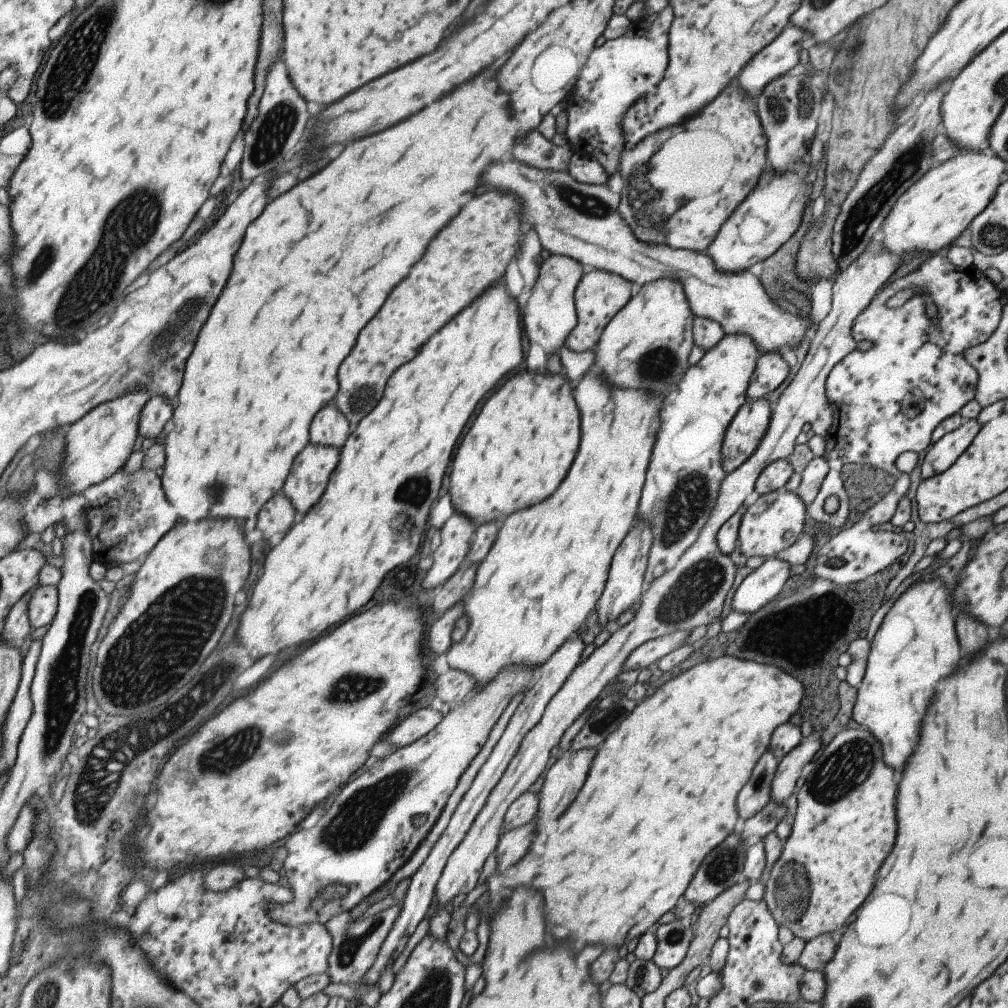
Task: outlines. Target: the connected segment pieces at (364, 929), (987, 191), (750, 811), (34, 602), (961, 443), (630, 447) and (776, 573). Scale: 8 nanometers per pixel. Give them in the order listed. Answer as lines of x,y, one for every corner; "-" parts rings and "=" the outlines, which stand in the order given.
396,904
365,919
351,920
348,912
342,912
324,922
323,925
332,938
332,949
328,956
326,970
331,982
356,985
362,980
378,955
382,942
386,939
399,913
400,904
=
989,150
959,151
955,156
931,167
915,184
912,184
896,201
886,216
878,236
884,247
892,253
897,253
901,259
918,251
940,252
943,246
951,244
957,236
967,231
967,226
993,198
997,187
1002,183
1001,174
1006,172
1006,164
1002,158
=
765,751
752,768
748,781
739,789
735,801
741,820
757,814
770,800
768,792
778,760
772,752
=
39,585
31,590
28,600
28,621
34,629
52,621
58,603
56,592
56,585
=
969,419
962,422
957,430
948,432
931,443
919,468
920,479
923,480
947,470
969,446
981,427
982,424
979,424
977,419
=
592,366
585,371
578,381
578,384
572,387
572,395
577,405
579,416
581,416
581,442
579,442
579,450
575,454
575,460
573,460
571,468
567,470
565,478
555,488
555,492
551,496
547,496
543,502
539,502
535,506
529,506
529,508
521,508
521,510
512,512
504,518
489,552
478,564
472,580
472,588
462,600
464,614
468,618
468,629
459,642
452,643
451,648
448,648
446,661
449,667
469,673
475,679
475,688
490,683
491,678
507,665
525,665
532,669
539,666
556,648
559,648
560,644
563,644
564,640
567,640
567,637
577,634
583,628
583,620
589,616
589,612
593,610
595,602
597,602
599,595
602,593
613,553
619,546
620,540
625,538
627,531
631,528
636,518
640,497
639,492
641,492
645,470
647,470
647,464
649,464
653,440
655,440
655,434
659,430
659,414
657,414
659,410
657,410
657,404
662,404
661,396
653,396
653,392
643,392
643,390
615,388
615,386
607,384
601,378
599,372
596,372
=
767,557
766,560
757,568
753,569
743,578
738,588
731,598
731,610
745,612
745,614
754,613
764,604
772,601
775,595
781,590
781,586
785,584
785,580
789,578
790,564
787,561
776,557

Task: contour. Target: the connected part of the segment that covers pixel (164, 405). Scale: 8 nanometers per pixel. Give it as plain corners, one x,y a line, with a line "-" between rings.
152,396
140,408
137,434
145,438
157,439
165,429
165,422
172,418
173,405
163,397

